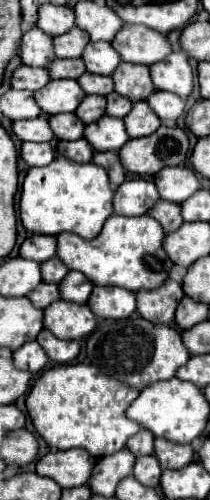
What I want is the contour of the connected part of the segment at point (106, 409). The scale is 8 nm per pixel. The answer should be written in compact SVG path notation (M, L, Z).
M58 365L36 379L26 397L26 409L48 447L82 447L92 453L92 457L106 457L120 451L126 441L140 431L140 425L124 415L136 397L138 391L108 375L102 375L92 365Z

